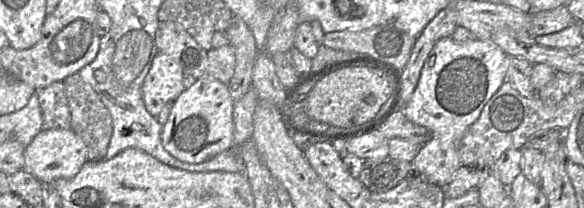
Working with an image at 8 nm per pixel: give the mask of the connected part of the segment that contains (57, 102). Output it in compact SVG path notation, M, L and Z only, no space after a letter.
M63 81L36 90L42 113L42 129L71 128L70 111Z

